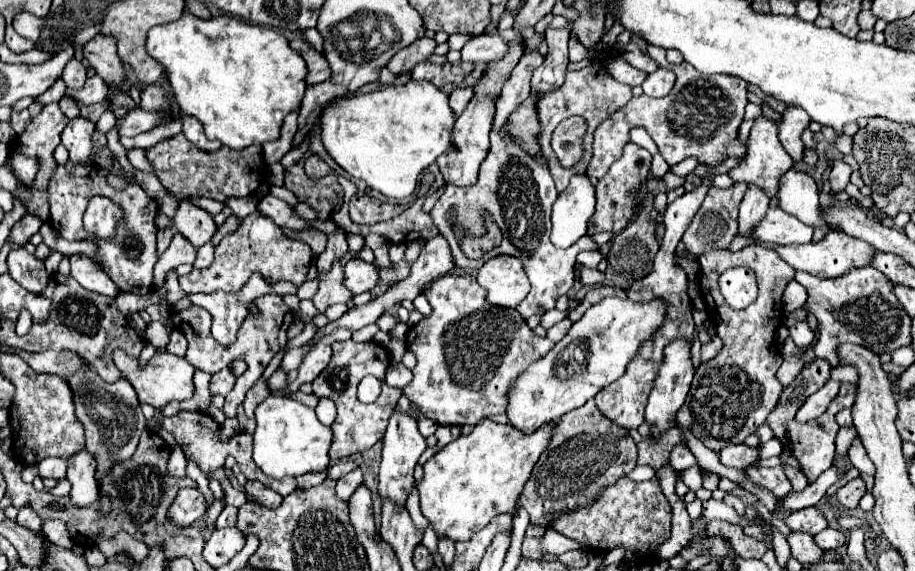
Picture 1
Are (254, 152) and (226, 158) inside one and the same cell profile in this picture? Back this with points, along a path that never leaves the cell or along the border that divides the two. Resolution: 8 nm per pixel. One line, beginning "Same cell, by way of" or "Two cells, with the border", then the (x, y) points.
Same cell, by way of (240, 155)

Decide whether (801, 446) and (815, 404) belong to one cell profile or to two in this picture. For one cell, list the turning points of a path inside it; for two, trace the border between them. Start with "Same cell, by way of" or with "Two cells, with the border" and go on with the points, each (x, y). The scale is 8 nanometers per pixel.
Two cells, with the border (795, 418), (802, 423), (816, 419), (816, 417), (819, 417), (826, 411), (832, 399), (839, 395)

